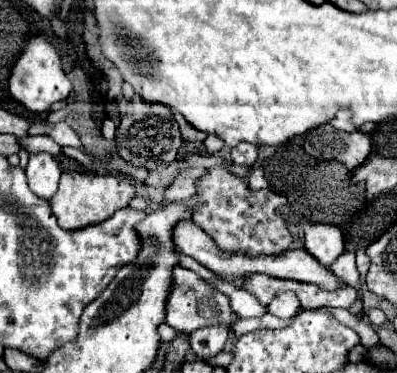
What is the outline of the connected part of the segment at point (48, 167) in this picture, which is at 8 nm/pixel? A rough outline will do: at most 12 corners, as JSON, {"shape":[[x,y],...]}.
{"shape":[[31,153],[25,171],[33,193],[57,191],[61,169],[51,153]]}

